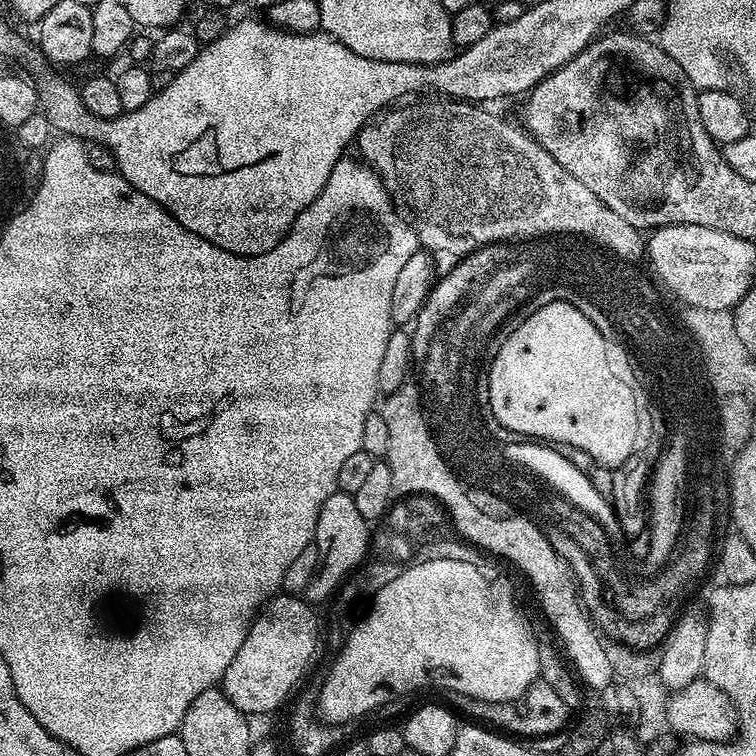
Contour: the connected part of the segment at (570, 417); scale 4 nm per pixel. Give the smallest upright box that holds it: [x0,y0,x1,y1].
[489,300,640,469]

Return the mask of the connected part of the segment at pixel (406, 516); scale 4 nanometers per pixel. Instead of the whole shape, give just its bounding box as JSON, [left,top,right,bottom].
[370,494,478,570]

